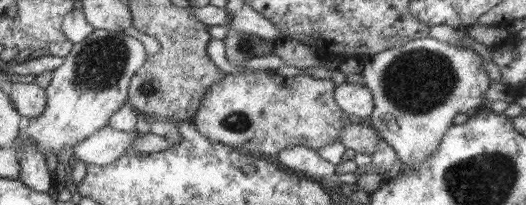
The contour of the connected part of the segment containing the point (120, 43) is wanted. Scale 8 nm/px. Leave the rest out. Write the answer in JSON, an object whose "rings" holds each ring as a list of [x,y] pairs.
{"rings":[[[95,29],[84,41],[73,44],[64,63],[52,72],[52,80],[45,89],[46,107],[38,117],[29,119],[28,127],[20,130],[18,142],[34,142],[45,157],[102,131],[110,124],[114,112],[127,102],[131,77],[147,57],[138,39],[124,32]]]}

